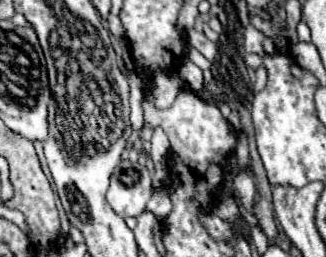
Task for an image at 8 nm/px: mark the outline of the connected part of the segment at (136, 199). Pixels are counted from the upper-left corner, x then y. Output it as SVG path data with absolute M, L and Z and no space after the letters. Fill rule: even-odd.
M120 162L110 178L106 200L120 218L138 218L152 196L152 178L140 162Z

